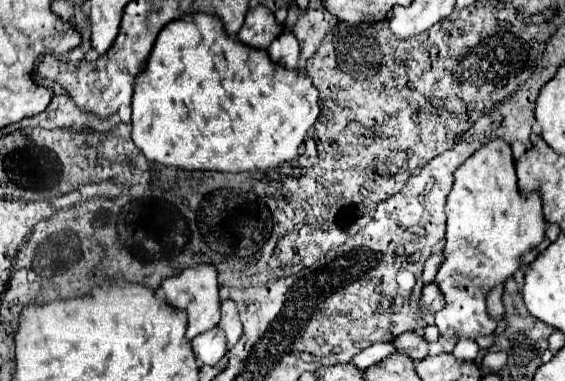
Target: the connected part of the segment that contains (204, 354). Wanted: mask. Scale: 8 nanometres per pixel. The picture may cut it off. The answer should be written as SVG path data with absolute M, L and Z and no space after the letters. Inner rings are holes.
M208 330L206 334L198 334L192 340L192 352L198 364L218 364L220 358L226 354L226 336L220 330Z

